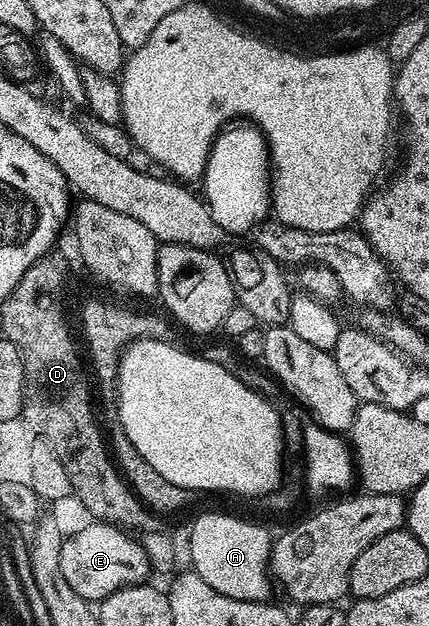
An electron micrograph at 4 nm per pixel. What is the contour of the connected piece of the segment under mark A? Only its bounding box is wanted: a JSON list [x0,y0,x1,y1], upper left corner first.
[190,512,273,602]

